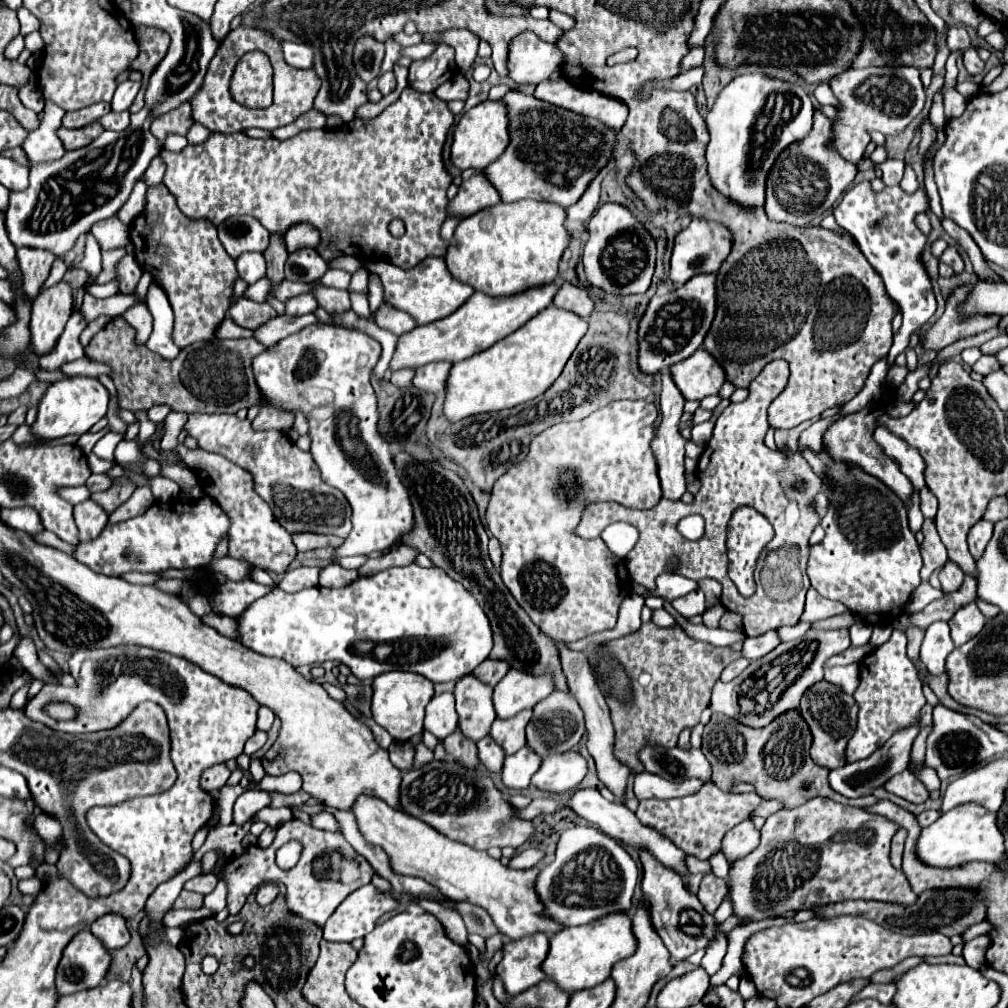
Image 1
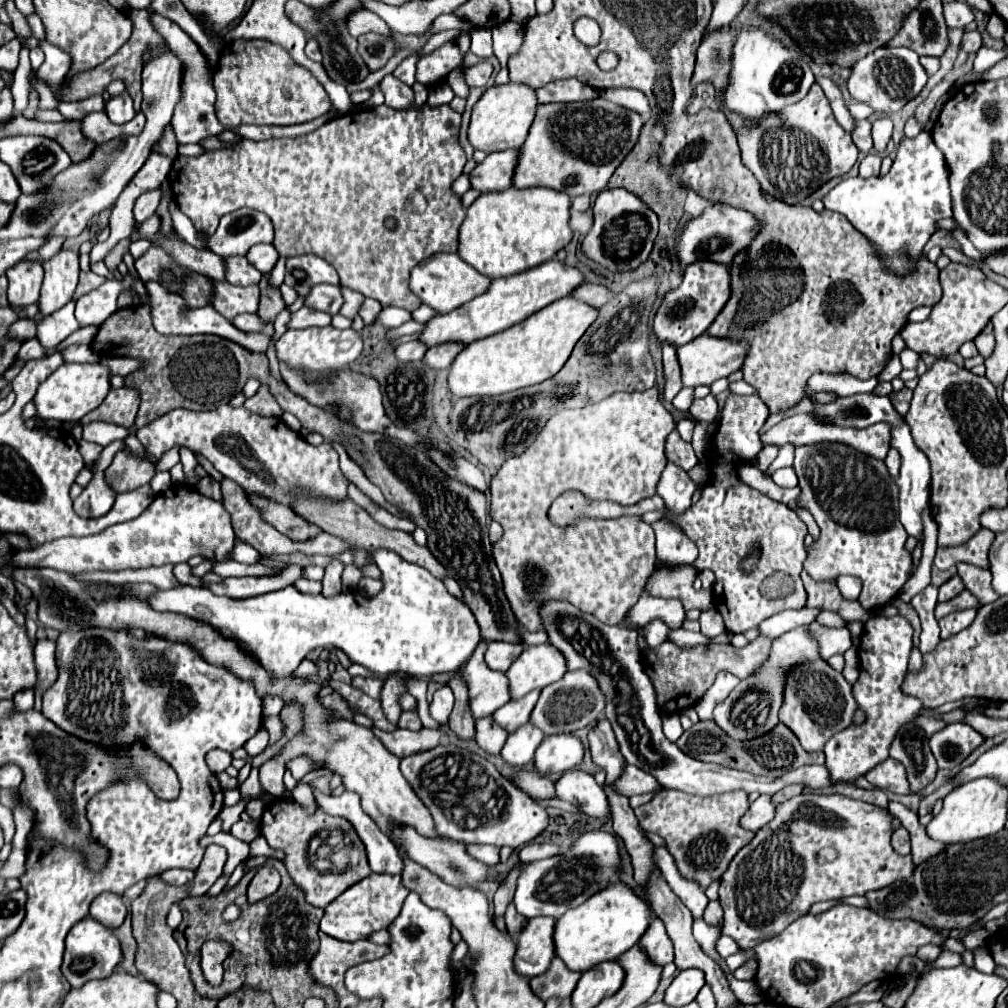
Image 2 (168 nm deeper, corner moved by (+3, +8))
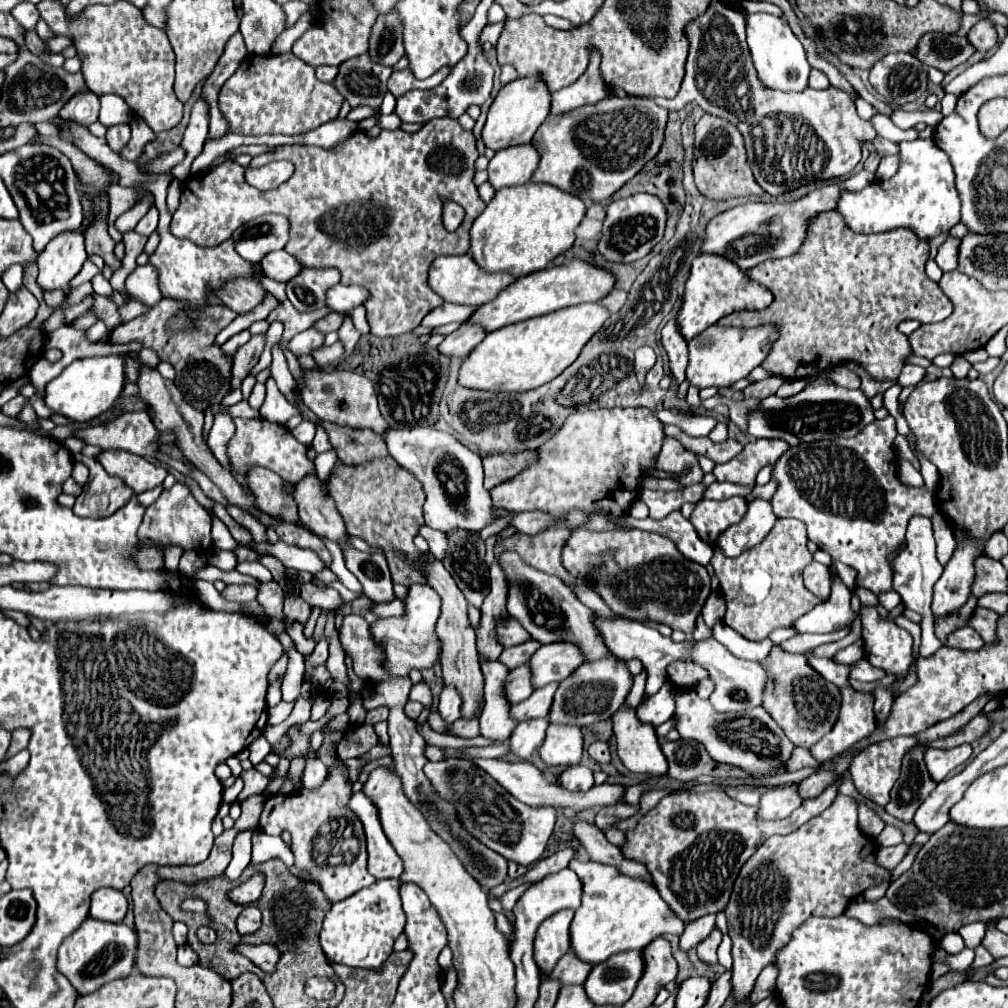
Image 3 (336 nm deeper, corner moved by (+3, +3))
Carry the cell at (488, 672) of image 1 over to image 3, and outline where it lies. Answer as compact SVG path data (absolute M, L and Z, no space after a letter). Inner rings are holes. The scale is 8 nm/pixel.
M530 638L530 640L526 640L526 642L518 644L518 646L506 648L506 650L502 652L502 656L500 656L500 662L506 664L508 668L522 666L522 664L526 664L526 662L532 658L532 654L534 654L534 650L538 650L538 646L542 646L542 644Z

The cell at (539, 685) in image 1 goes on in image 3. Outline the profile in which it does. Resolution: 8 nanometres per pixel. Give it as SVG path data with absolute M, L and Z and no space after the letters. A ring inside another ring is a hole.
M554 642L540 646L532 660L532 682L536 688L542 688L550 682L562 682L584 662L582 650L574 642Z

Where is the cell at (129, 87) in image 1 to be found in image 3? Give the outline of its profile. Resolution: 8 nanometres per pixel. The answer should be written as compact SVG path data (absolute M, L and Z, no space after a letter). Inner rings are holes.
M118 124L118 126L110 126L108 134L106 134L108 146L110 150L114 150L116 154L120 154L120 150L128 144L130 140L130 126L128 124Z

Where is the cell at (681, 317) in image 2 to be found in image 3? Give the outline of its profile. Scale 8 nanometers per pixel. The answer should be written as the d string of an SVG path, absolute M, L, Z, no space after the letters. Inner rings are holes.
M700 254L692 262L690 278L682 296L682 308L678 314L678 326L686 340L692 340L696 334L716 324L720 318L736 310L762 310L770 306L772 294L766 286L754 282L746 272L742 272L734 262L718 254Z

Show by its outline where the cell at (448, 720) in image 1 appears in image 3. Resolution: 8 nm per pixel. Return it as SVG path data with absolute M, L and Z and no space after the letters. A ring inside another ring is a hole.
M446 686L438 700L440 716L452 724L460 718L460 706L462 706L462 696L458 694L458 690L454 690L452 686Z

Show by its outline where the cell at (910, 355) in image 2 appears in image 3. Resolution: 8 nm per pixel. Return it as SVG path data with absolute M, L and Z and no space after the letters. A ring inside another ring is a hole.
M906 364L900 378L896 380L896 384L900 384L902 388L906 386L918 386L926 376L926 370L920 368L920 366L914 366L914 364Z

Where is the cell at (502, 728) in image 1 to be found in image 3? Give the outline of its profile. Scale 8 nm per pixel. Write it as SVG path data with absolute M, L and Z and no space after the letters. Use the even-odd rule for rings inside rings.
M558 682L538 688L530 698L512 706L512 716L518 722L532 720L532 718L546 718L550 712L550 702L554 700L554 690L558 690Z

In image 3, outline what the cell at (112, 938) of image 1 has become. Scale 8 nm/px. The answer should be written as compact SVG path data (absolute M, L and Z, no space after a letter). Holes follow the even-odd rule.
M102 888L92 894L90 916L104 922L122 922L128 910L126 896L114 888Z

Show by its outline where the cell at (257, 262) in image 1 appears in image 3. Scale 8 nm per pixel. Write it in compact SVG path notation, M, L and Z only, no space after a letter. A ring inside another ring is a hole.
M276 250L272 254L268 254L262 262L262 270L268 278L276 280L276 282L288 282L288 278L294 278L294 274L298 274L298 270L302 270L304 266L286 250Z

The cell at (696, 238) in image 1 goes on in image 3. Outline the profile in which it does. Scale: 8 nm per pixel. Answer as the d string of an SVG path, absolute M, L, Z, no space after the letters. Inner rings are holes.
M860 170L854 176L850 176L848 180L828 184L824 188L816 188L810 194L806 194L794 202L756 200L756 202L734 206L710 220L710 224L706 226L706 238L702 244L702 252L726 256L728 260L736 262L742 270L750 270L770 258L786 258L790 254L796 254L800 250L802 242L806 240L808 224L818 214L836 210L838 194L842 194L842 190L862 190L872 182L874 182L874 172Z

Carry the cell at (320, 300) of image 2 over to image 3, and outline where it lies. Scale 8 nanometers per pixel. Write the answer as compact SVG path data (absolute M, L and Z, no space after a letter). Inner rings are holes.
M338 284L338 286L334 286L334 288L328 290L326 302L328 302L328 306L334 312L344 314L344 312L348 312L348 310L364 304L368 296L370 296L368 290L362 288L362 286L344 286L344 284Z

